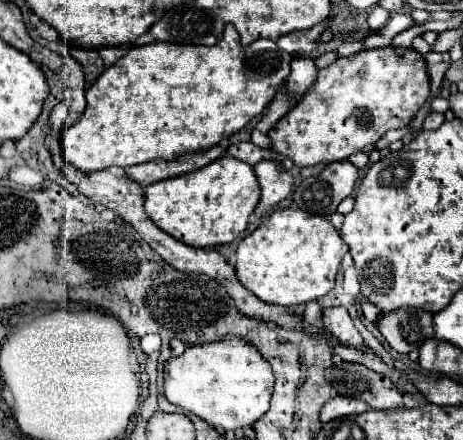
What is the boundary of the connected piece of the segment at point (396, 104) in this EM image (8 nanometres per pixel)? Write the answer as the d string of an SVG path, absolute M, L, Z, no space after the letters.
M379 48L363 50L353 56L341 58L331 68L323 68L317 74L317 82L307 90L303 100L299 100L271 130L269 138L273 142L273 152L289 156L295 166L315 166L347 160L351 154L363 152L365 146L377 144L377 140L387 130L407 128L417 110L429 98L429 76L425 60L413 48Z

